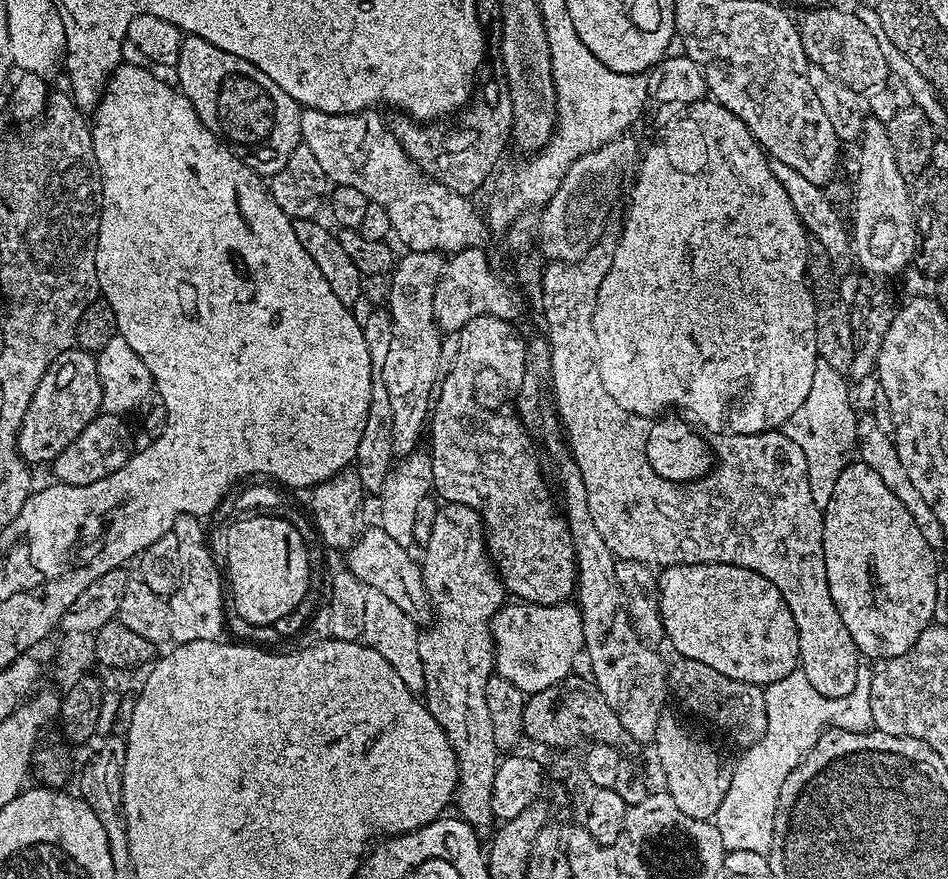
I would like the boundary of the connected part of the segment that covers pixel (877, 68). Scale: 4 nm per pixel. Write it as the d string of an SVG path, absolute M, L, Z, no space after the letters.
M819 6L805 11L803 15L804 21L801 19L798 27L809 65L826 70L826 74L861 94L883 89L888 84L890 73L878 38L860 21L855 11L843 12L840 8Z

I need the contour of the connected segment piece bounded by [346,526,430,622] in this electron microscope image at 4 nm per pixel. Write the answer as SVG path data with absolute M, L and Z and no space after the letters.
M368 526L360 533L359 540L347 549L348 564L346 564L346 568L364 583L365 588L373 588L386 594L386 598L390 598L390 602L394 602L398 606L398 610L402 610L412 620L424 622L430 616L424 573L417 557L415 560L408 551L409 549L405 545L394 542L394 538L390 538L390 534L386 534L383 528Z

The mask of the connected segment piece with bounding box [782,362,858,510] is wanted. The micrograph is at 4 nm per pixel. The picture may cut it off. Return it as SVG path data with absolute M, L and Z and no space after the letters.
M818 362L814 366L814 382L810 386L810 394L806 394L806 402L802 402L802 406L790 414L782 429L786 438L797 444L806 456L810 494L814 494L814 502L821 510L828 505L830 498L834 498L838 474L842 474L844 467L854 460L858 412L852 409L848 386L850 384L845 373L834 370L834 366Z

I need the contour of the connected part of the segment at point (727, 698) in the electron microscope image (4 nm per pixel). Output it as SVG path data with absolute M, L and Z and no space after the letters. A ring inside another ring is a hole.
M685 656L671 661L668 683L674 700L686 711L693 712L698 719L713 724L722 735L729 736L737 744L737 749L746 749L762 738L766 730L766 702L761 685L742 682L738 678L726 678L726 674L718 674L718 670Z

